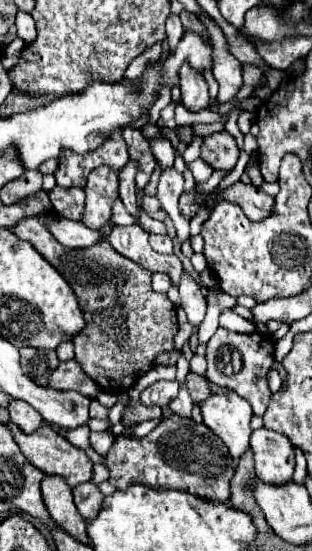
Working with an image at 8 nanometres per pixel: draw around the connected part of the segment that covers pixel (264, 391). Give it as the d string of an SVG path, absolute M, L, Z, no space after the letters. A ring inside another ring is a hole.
M217 328L215 336L207 342L207 372L205 378L211 384L235 390L241 398L245 398L257 416L265 414L267 402L271 398L271 390L267 386L267 372L273 368L273 342L263 334L237 334L225 328Z

